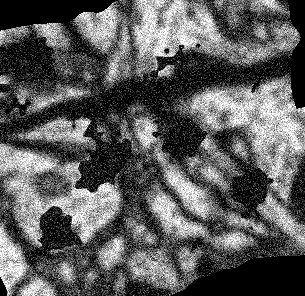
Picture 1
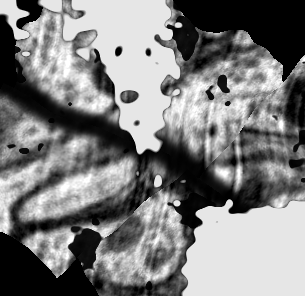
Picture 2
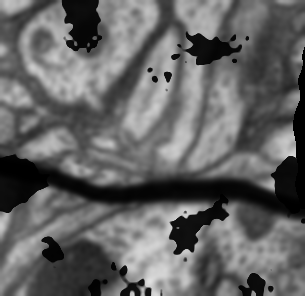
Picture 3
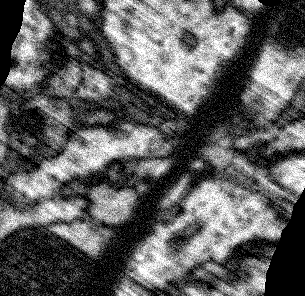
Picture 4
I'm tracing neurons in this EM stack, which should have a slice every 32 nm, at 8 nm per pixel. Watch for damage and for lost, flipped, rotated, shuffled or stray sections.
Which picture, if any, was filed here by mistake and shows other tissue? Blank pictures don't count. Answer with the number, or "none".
none

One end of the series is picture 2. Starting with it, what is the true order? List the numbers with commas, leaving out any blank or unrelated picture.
2, 3, 1, 4

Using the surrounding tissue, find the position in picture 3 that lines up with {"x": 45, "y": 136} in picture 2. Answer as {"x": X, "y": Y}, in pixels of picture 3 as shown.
{"x": 214, "y": 87}

